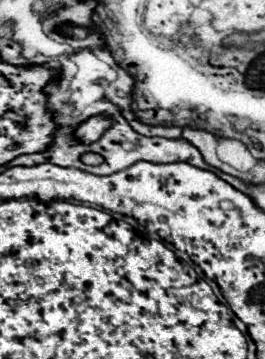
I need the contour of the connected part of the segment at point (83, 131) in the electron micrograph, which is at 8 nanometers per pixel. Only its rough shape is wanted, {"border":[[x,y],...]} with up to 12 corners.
{"border":[[108,115],[78,123],[74,139],[94,143],[110,127]]}

